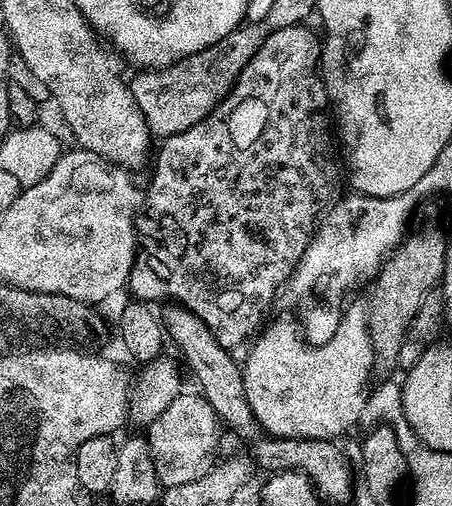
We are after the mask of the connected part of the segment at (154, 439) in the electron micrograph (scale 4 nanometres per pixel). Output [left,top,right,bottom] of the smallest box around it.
[145,391,221,488]

